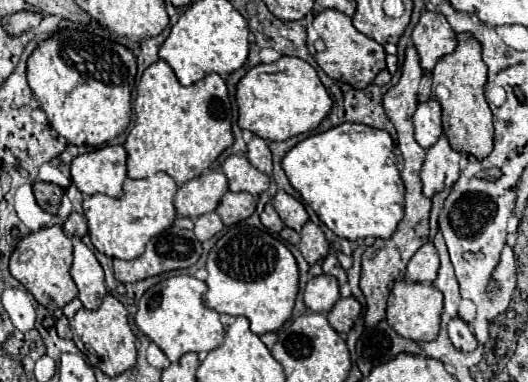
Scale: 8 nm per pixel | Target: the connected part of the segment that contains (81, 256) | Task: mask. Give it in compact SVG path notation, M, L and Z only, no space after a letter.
M73 238L73 256L71 278L77 284L79 300L87 310L97 310L103 296L107 294L103 268L95 254L81 242L81 238Z

